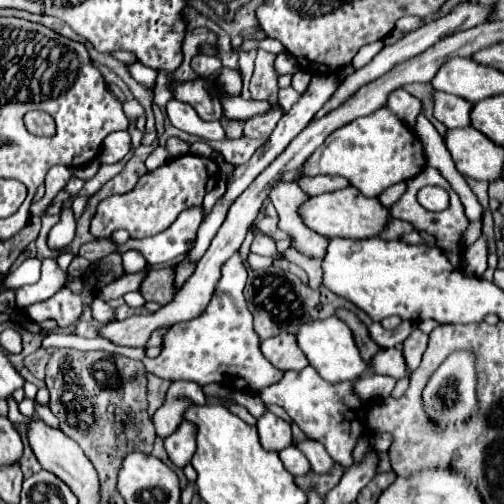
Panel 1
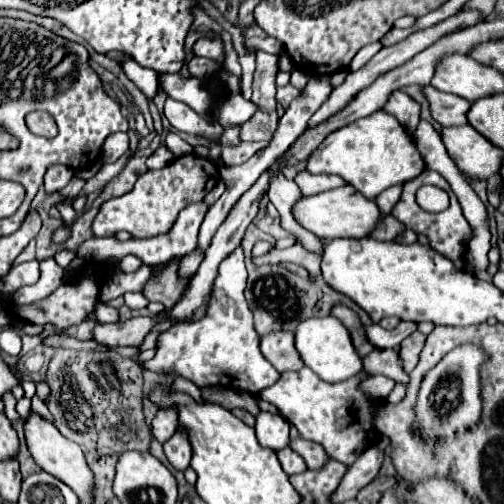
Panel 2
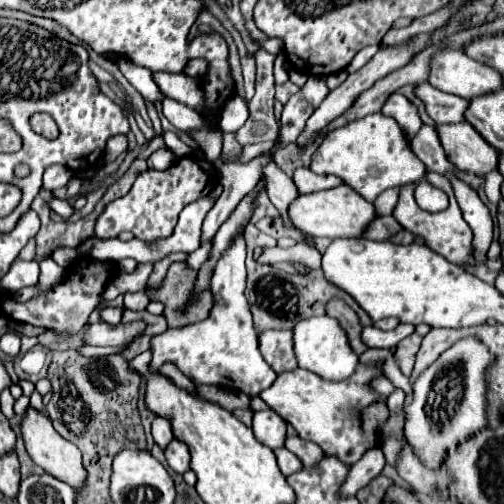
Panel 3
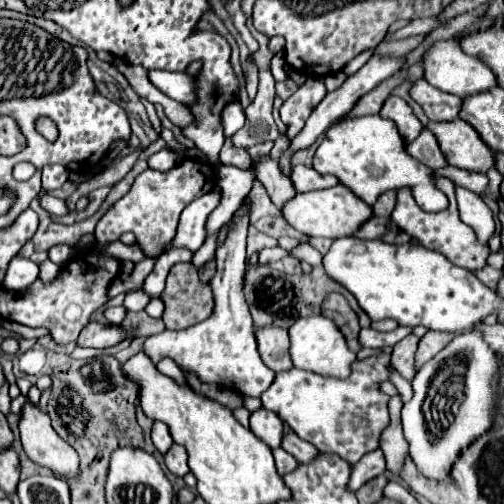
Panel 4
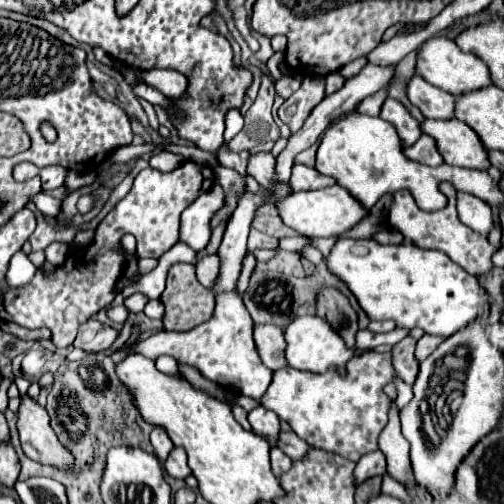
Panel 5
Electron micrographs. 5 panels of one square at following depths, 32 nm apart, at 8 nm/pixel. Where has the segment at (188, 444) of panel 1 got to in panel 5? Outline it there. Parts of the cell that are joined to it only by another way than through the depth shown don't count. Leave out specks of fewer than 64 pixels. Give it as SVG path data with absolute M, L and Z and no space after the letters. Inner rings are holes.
M174 448L168 456L168 460L164 462L164 470L168 476L172 478L178 478L178 480L186 480L192 472L188 468L188 462L186 462L186 456L184 456L184 448Z

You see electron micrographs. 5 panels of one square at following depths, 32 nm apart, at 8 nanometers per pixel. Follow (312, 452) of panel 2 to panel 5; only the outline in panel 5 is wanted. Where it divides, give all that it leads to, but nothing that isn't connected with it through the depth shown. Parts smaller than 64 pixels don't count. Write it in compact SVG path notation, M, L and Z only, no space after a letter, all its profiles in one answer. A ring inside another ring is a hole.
M280 432L276 446L292 460L302 460L308 454L308 442L296 436L296 432Z

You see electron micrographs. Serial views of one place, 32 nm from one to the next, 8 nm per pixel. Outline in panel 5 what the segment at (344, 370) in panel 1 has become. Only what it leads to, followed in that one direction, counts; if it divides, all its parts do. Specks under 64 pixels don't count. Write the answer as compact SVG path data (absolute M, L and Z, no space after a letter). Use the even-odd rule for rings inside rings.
M300 316L296 320L292 320L286 328L284 328L284 358L288 362L290 368L296 370L308 370L308 372L326 372L328 366L336 366L340 372L344 372L344 364L352 358L352 350L346 348L344 340L340 340L340 336L332 330L332 326L328 326L326 320L320 320L318 316Z

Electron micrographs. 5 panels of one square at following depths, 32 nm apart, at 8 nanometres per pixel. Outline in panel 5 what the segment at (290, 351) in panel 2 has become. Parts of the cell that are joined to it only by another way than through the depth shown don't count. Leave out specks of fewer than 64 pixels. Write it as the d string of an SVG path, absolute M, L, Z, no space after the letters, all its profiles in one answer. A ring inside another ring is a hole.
M256 324L254 326L256 350L270 370L284 368L284 338L282 328L276 324Z

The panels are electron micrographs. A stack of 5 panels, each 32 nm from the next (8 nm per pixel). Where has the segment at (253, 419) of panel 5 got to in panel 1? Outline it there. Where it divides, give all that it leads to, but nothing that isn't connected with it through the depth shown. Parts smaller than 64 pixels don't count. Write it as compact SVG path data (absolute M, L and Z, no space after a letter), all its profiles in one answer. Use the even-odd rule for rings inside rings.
M264 412L258 418L258 438L262 448L272 450L272 452L280 452L288 446L292 446L292 432L290 432L290 424L278 416L274 416L272 412Z

